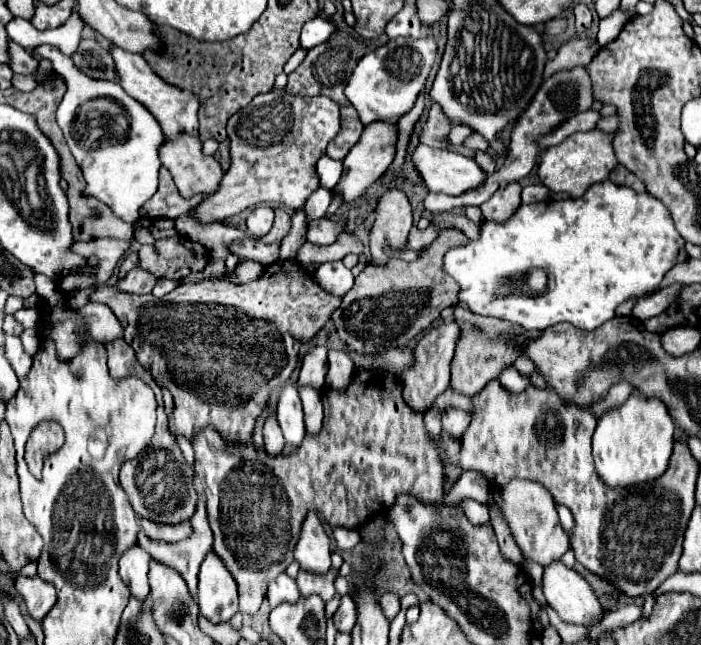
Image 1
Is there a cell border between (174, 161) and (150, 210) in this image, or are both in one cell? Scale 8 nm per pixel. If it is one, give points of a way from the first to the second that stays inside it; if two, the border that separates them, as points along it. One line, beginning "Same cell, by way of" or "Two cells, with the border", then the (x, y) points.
Two cells, with the border (162, 166), (169, 170), (179, 193), (183, 197), (189, 198), (198, 194), (205, 194), (206, 196)

